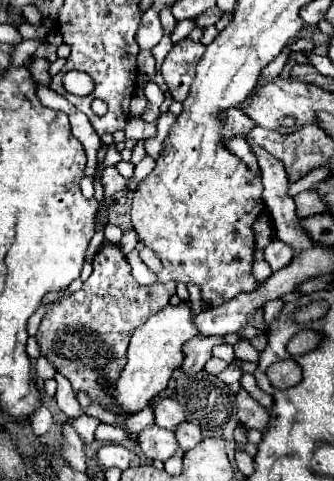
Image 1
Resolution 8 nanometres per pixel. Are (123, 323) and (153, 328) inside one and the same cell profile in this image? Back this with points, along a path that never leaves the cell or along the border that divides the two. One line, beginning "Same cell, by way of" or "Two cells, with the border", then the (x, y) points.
Two cells, with the border (114, 377), (119, 376), (119, 372), (122, 371), (127, 363), (126, 351), (134, 331), (140, 325), (143, 325), (155, 312), (169, 305)

